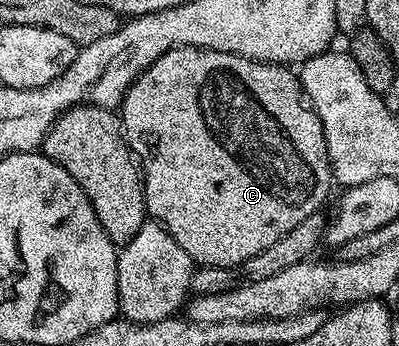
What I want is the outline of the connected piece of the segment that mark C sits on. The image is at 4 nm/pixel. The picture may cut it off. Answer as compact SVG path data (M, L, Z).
M175 46L164 52L153 64L139 74L132 85L126 89L120 107L120 121L126 145L131 154L140 163L142 176L142 195L146 197L146 213L153 221L159 222L188 252L188 256L198 266L232 266L237 268L244 260L256 256L256 252L264 252L264 248L276 244L280 236L292 232L300 220L308 220L308 216L319 213L323 208L322 201L330 194L332 175L330 157L326 151L324 128L316 116L316 112L304 97L299 75L293 69L276 62L254 62L250 58L242 58L238 54L201 50L195 46Z

